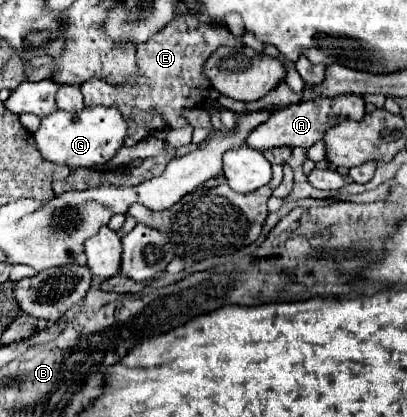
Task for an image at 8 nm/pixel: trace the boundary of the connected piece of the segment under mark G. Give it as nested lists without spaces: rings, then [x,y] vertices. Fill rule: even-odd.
[[[93,106],[93,108],[83,108],[81,112],[55,110],[53,114],[41,120],[41,126],[33,136],[45,160],[55,164],[65,164],[69,168],[79,168],[79,166],[91,168],[95,164],[109,162],[117,154],[117,150],[125,144],[127,134],[129,134],[127,120],[121,116],[117,108]]]

